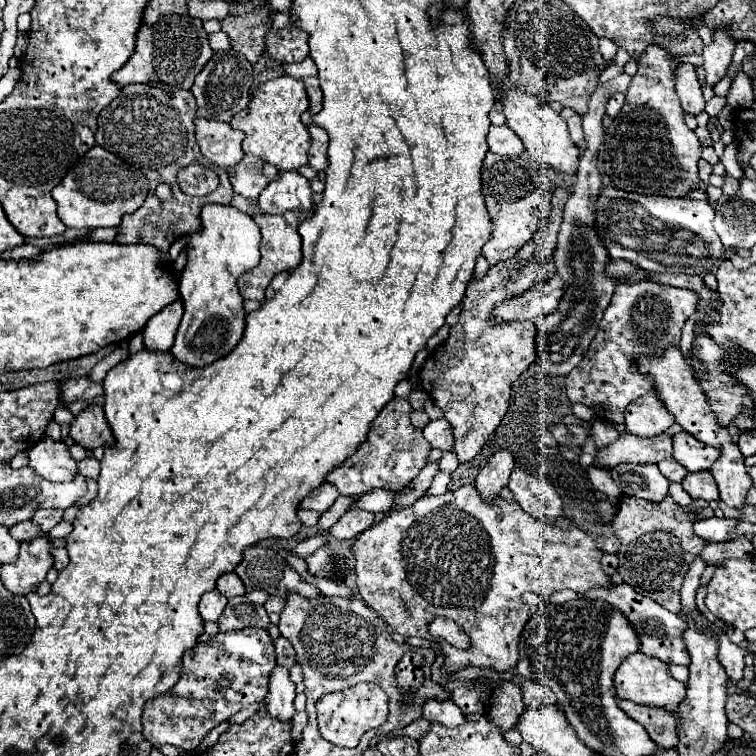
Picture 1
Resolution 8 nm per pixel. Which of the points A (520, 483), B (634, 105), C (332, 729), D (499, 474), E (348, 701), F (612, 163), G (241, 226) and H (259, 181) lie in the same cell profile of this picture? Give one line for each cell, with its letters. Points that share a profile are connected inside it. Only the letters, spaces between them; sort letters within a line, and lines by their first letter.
A
B F
C E
D
G
H

